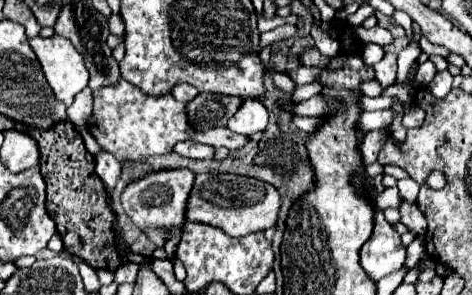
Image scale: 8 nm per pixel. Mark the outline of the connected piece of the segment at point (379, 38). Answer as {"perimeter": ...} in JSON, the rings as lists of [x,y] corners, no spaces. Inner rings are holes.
{"perimeter":[[[358,26],[358,28],[354,28],[354,32],[356,32],[356,36],[358,36],[364,44],[374,42],[374,44],[380,44],[380,46],[388,46],[388,44],[394,42],[394,36],[392,36],[386,28],[380,28],[380,26],[374,26],[374,28],[370,28],[370,30]]]}

